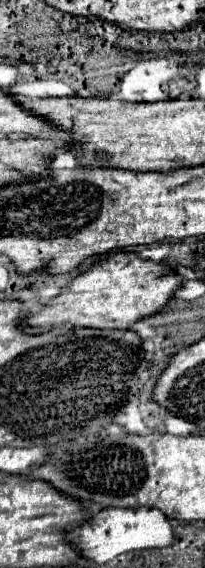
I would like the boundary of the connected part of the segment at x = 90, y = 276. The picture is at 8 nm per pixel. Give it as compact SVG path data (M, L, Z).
M114 253L94 261L82 271L66 289L60 291L50 303L42 305L38 313L24 317L30 327L94 327L94 329L128 329L138 319L160 311L180 287L182 277L176 275L166 263L140 259L136 253Z

